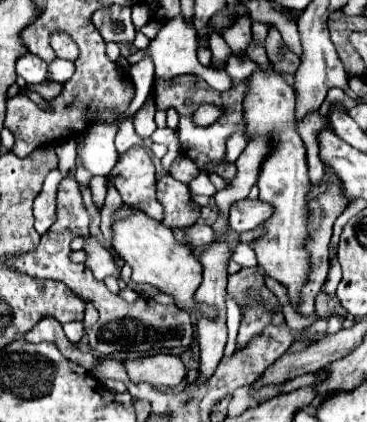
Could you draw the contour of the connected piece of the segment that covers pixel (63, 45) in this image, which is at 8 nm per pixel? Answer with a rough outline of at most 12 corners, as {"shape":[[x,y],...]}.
{"shape":[[54,33],[50,43],[58,57],[78,57],[78,47],[68,35]]}

